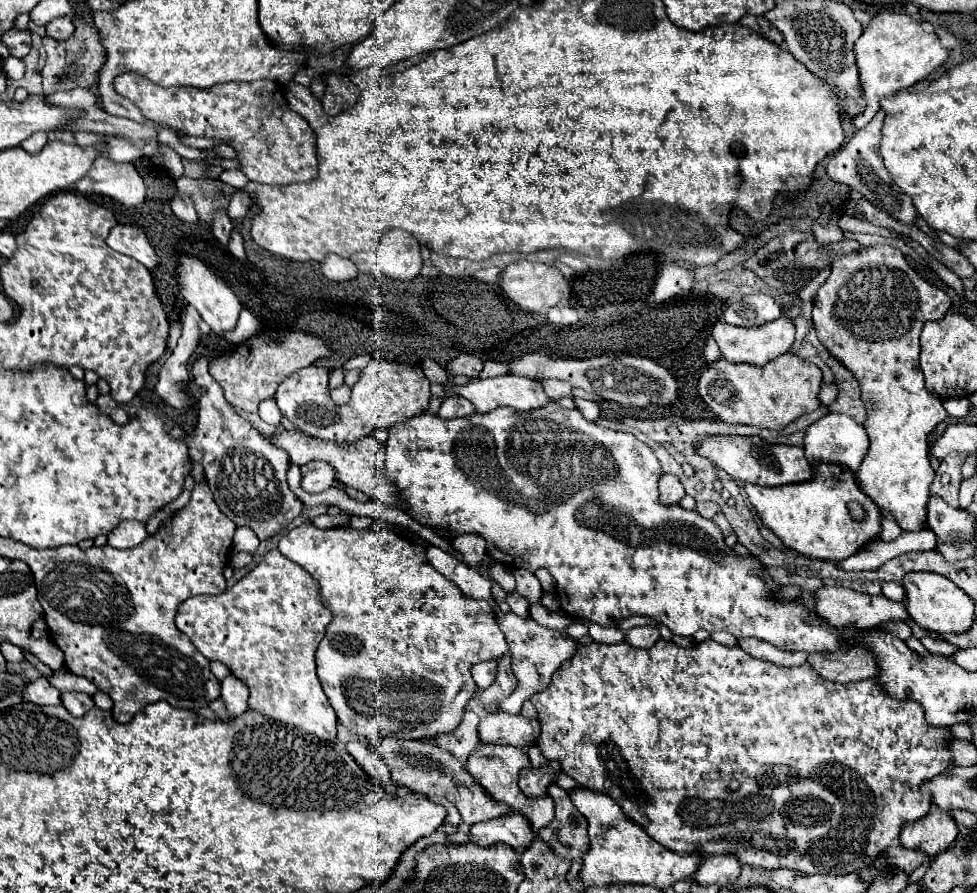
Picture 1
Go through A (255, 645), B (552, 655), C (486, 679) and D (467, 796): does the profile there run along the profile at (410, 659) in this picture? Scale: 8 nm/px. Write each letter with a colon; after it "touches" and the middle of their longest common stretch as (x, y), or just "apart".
A: touches (325, 629)
B: touches (502, 632)
C: touches (471, 673)
D: touches (401, 737)

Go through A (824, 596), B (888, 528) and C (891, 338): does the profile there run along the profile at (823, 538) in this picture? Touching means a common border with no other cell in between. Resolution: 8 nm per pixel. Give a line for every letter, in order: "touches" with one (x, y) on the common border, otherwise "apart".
A: apart
B: touches (879, 521)
C: touches (864, 492)

